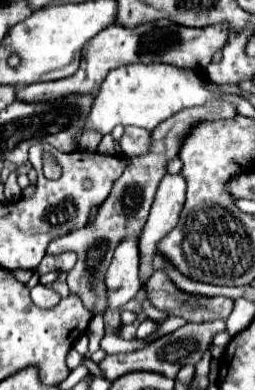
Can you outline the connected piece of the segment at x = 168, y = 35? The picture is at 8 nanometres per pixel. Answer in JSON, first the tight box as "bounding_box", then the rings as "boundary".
{"bounding_box":[18,19,230,101],"boundary":[[[158,19],[150,23],[142,23],[138,27],[122,27],[122,25],[112,25],[94,39],[90,39],[84,45],[80,67],[76,75],[62,79],[62,81],[52,81],[52,83],[32,83],[20,89],[18,99],[20,101],[40,101],[40,99],[58,99],[60,95],[68,93],[96,93],[100,89],[100,83],[104,77],[122,65],[130,63],[170,63],[178,69],[186,71],[206,71],[212,55],[224,47],[228,39],[230,27],[226,23],[218,25],[208,25],[208,27],[184,27],[178,25],[170,19]]]}

